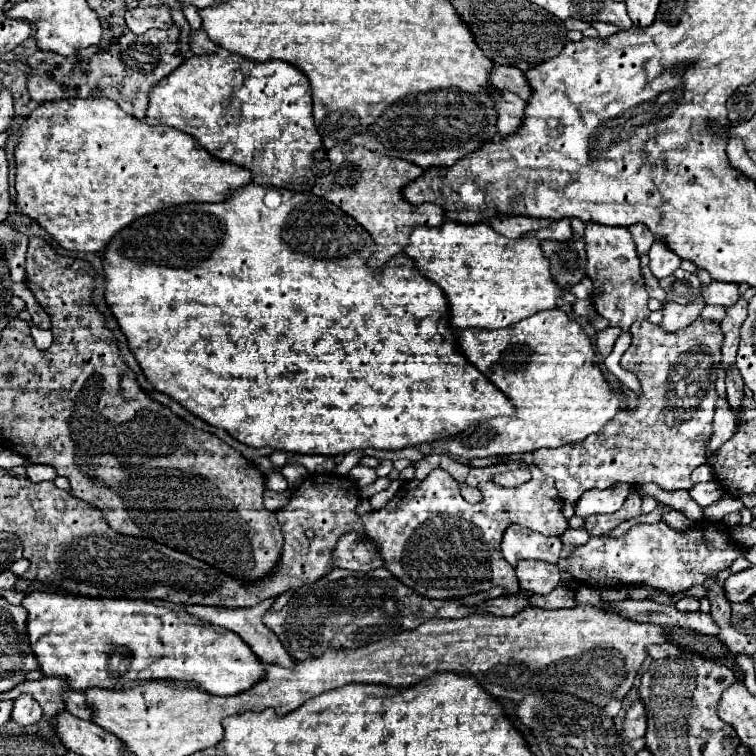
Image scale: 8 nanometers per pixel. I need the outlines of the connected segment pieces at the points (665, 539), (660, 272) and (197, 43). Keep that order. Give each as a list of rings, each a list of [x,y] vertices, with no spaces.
[[[699,520],[689,530],[673,530],[665,522],[635,524],[621,538],[591,538],[587,548],[575,548],[567,560],[559,560],[559,568],[569,572],[577,582],[597,588],[621,586],[653,586],[665,592],[687,592],[695,584],[727,570],[747,548],[737,544],[725,522]]]
[[[655,240],[655,244],[651,246],[649,260],[649,268],[657,280],[671,276],[681,266],[681,258],[675,252],[671,252],[661,240]]]
[[[197,30],[191,34],[191,50],[195,54],[213,54],[217,52],[217,44],[213,44],[203,30]]]

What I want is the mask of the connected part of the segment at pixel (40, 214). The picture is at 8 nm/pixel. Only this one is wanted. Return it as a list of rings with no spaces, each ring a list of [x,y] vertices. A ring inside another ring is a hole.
[[[65,98],[65,100],[57,100],[57,102],[43,102],[39,104],[29,116],[27,120],[21,124],[21,134],[19,134],[19,144],[15,146],[15,162],[17,162],[17,174],[15,174],[15,190],[17,190],[17,212],[23,216],[29,216],[31,220],[35,220],[41,228],[47,230],[47,234],[65,250],[73,250],[73,252],[103,252],[103,248],[107,246],[109,238],[113,238],[113,234],[117,234],[121,228],[125,228],[129,222],[133,222],[135,218],[141,218],[145,214],[153,214],[157,210],[163,210],[165,206],[175,206],[175,204],[187,204],[187,202],[221,202],[225,198],[229,198],[239,186],[245,186],[251,182],[251,174],[249,170],[217,160],[213,156],[207,154],[207,150],[189,134],[181,132],[181,130],[173,130],[167,128],[163,124],[157,126],[149,126],[143,120],[133,118],[131,114],[123,112],[119,108],[117,102],[109,100],[109,98]]]

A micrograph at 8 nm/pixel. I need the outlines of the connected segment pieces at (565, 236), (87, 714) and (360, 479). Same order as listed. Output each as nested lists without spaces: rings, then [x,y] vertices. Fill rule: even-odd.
[[[561,218],[561,220],[555,220],[551,222],[545,230],[537,232],[537,238],[539,240],[559,240],[559,242],[565,242],[573,236],[571,232],[571,222],[569,218]]]
[[[73,690],[65,692],[65,710],[77,718],[83,718],[83,720],[91,720],[91,714],[93,714],[89,710],[89,706],[85,704],[85,694],[73,692]]]
[[[363,464],[355,466],[355,468],[349,472],[349,476],[351,476],[351,480],[353,480],[359,488],[369,486],[369,484],[373,484],[373,482],[377,480],[375,468],[369,468],[369,466],[363,466]]]

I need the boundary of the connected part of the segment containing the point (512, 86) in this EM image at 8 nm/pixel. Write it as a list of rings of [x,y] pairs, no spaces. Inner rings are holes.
[[[495,66],[491,70],[491,78],[489,82],[499,88],[499,90],[509,90],[513,94],[517,94],[519,98],[527,100],[529,98],[529,84],[525,82],[525,76],[523,72],[517,72],[513,66]]]

